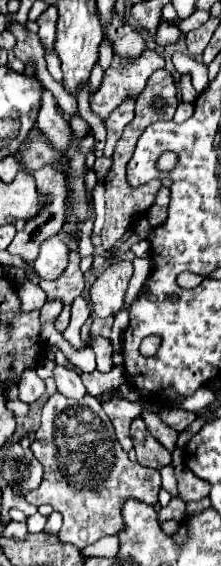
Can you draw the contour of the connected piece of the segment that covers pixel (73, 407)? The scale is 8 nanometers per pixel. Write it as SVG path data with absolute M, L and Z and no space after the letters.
M60 394L50 396L50 400L42 408L42 424L36 430L36 440L30 444L30 448L44 466L44 478L42 478L42 484L38 486L38 490L30 492L26 496L26 500L36 506L50 504L54 510L58 510L64 516L64 524L58 534L62 542L74 544L78 548L86 548L106 534L122 532L122 528L124 528L122 504L128 498L136 498L150 506L154 506L158 502L160 472L154 468L140 466L138 462L130 462L128 454L118 444L112 422L104 416L100 400L90 394L86 394L82 400L64 398Z

